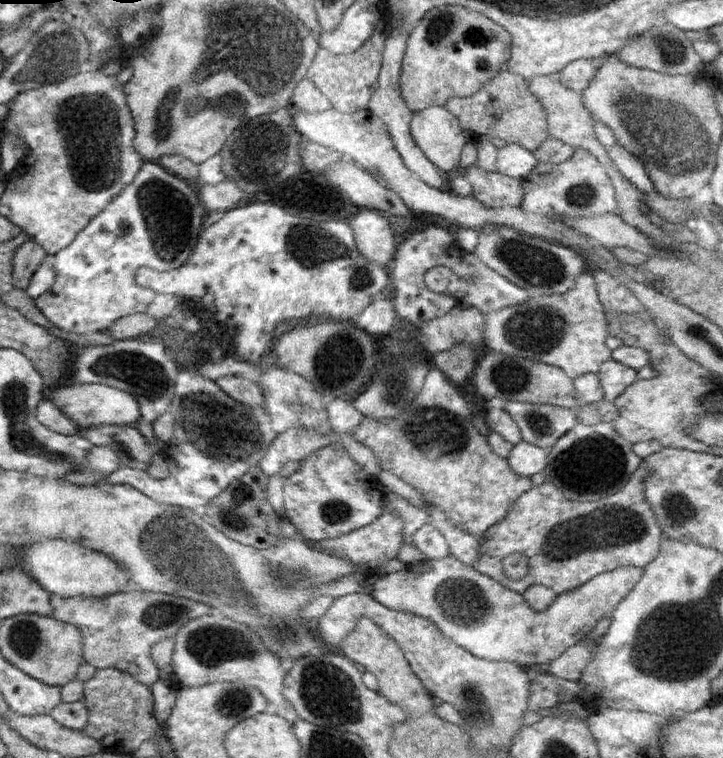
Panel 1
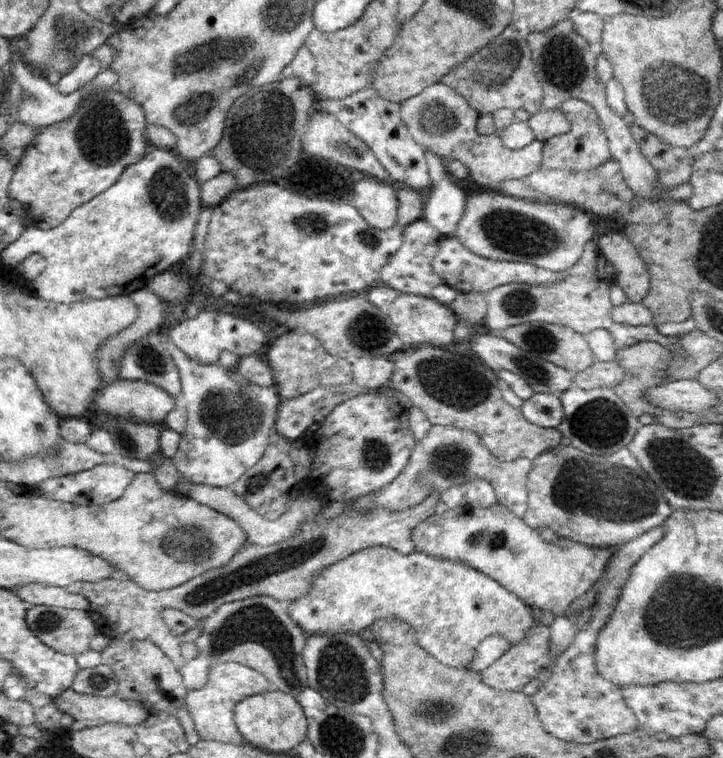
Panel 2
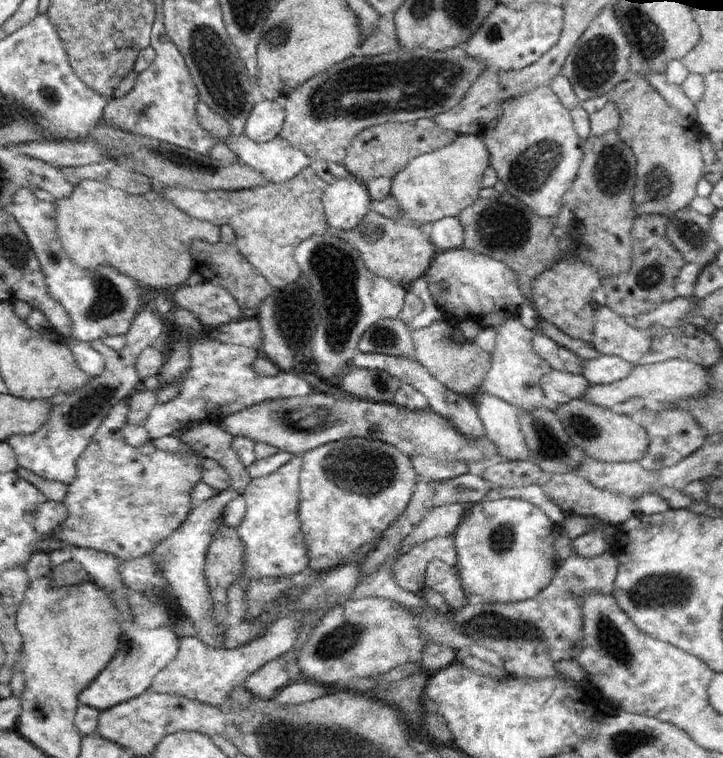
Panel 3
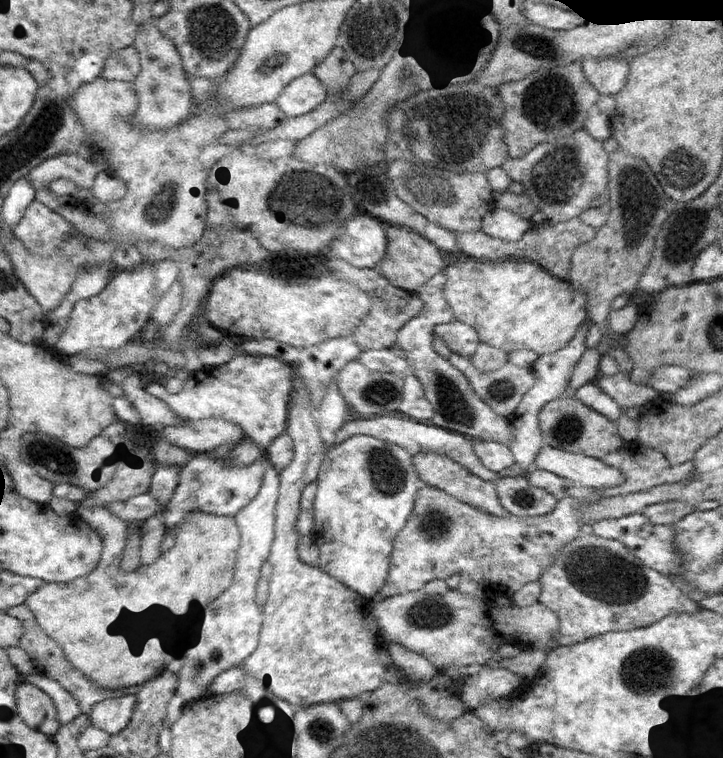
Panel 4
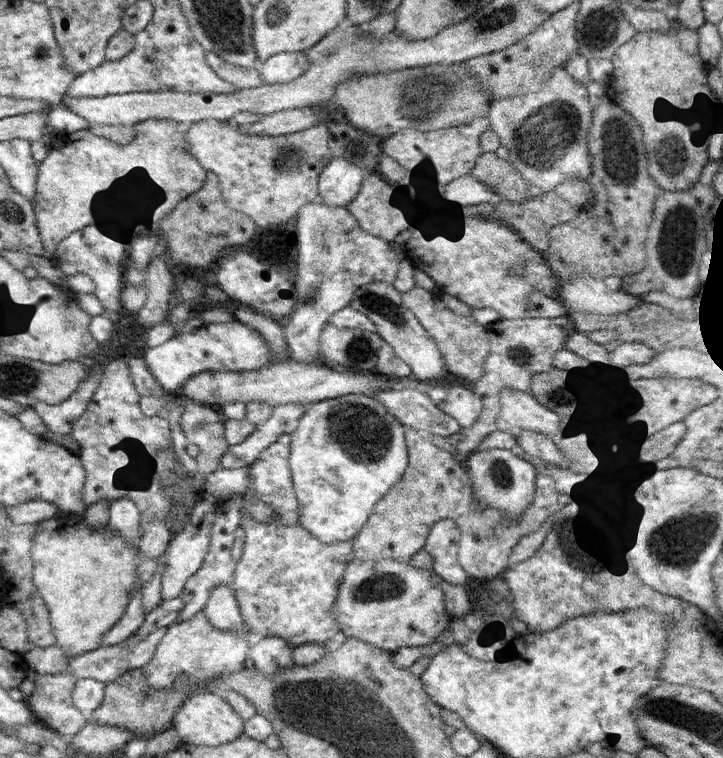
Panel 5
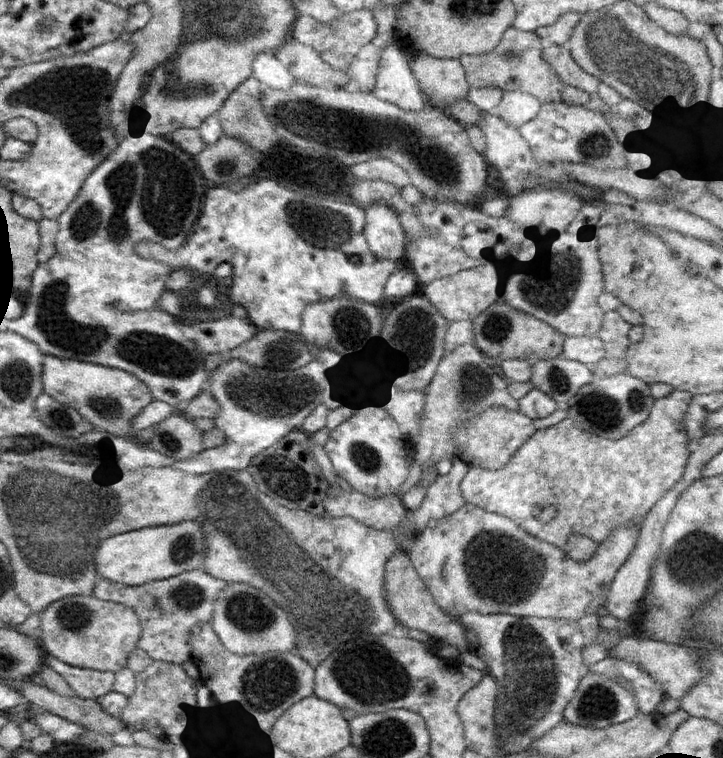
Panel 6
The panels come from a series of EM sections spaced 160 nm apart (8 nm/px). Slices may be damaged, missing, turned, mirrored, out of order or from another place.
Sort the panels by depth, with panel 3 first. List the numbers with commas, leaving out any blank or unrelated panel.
3, 5, 4, 2, 1, 6

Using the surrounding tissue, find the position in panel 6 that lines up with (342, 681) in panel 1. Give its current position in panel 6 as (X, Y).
(380, 655)

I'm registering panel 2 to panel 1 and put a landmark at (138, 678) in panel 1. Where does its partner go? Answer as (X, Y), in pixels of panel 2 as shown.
(161, 656)

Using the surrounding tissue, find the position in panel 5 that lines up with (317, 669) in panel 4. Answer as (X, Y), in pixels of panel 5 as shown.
(292, 618)

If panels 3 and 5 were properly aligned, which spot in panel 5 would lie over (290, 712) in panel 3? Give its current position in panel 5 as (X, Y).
(289, 668)

